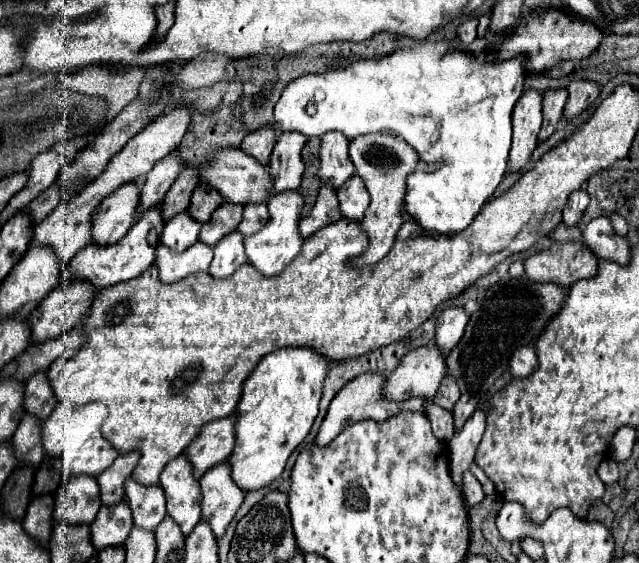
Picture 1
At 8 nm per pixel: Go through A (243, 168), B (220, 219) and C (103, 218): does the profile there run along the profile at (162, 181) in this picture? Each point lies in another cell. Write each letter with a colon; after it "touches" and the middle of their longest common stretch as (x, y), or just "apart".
A: apart
B: apart
C: touches (139, 197)

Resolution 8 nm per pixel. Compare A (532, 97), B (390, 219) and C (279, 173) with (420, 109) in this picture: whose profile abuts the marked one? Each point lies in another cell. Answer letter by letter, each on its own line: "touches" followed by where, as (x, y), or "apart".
A: touches (512, 129)
B: touches (409, 145)
C: touches (296, 131)

